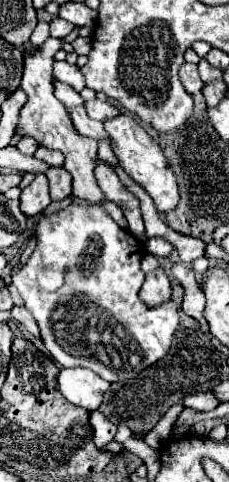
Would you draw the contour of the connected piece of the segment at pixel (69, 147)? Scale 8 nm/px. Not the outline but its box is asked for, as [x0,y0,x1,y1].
[18,39,106,203]

